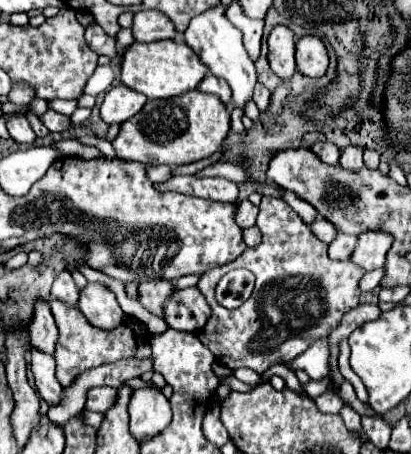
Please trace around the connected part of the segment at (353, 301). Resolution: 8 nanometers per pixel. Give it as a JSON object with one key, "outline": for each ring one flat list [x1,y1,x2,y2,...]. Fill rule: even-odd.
{"outline":[[263,196,257,228,263,234,261,244,247,248,231,264,203,274,197,288,213,308,207,326,199,332,199,340,227,368,251,368,261,374,277,362,289,362,319,338,329,336,339,326,343,314,359,306,359,280,365,270,351,260,331,260,327,256,327,244,281,198],[235,268,247,268,255,274,255,290,245,304,229,310,217,304,215,286,225,272]]}

